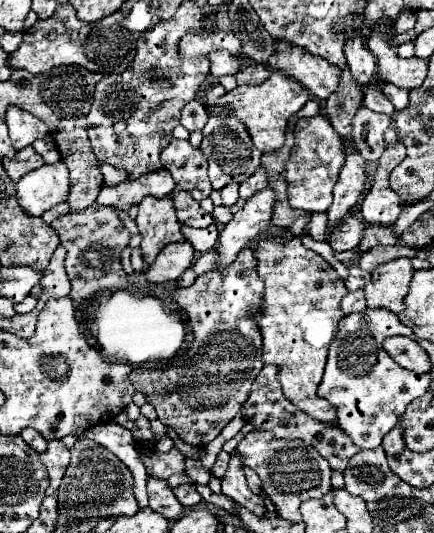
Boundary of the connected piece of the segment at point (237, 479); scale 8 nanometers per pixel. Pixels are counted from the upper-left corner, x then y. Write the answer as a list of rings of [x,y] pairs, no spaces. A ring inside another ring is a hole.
[[[238,451],[232,453],[230,457],[230,463],[228,463],[228,469],[226,469],[226,475],[224,475],[224,481],[222,481],[222,491],[224,495],[232,497],[238,505],[246,507],[248,511],[256,513],[258,517],[264,517],[264,501],[260,495],[254,495],[248,485],[246,485],[246,477],[244,477],[244,471],[242,471],[244,463],[242,463],[242,455]]]

